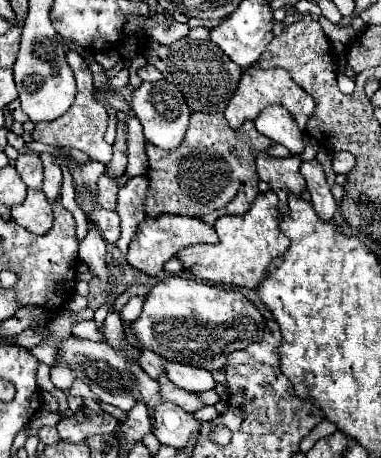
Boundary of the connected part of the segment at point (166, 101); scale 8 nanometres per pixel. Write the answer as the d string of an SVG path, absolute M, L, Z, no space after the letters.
M159 80L159 82L143 82L135 92L133 92L133 100L131 100L131 108L135 112L135 116L141 120L143 124L143 132L145 132L145 140L153 142L155 146L163 148L163 150L173 150L179 146L179 136L183 136L183 132L187 130L189 124L189 106L183 98L183 94L169 84L167 80Z

